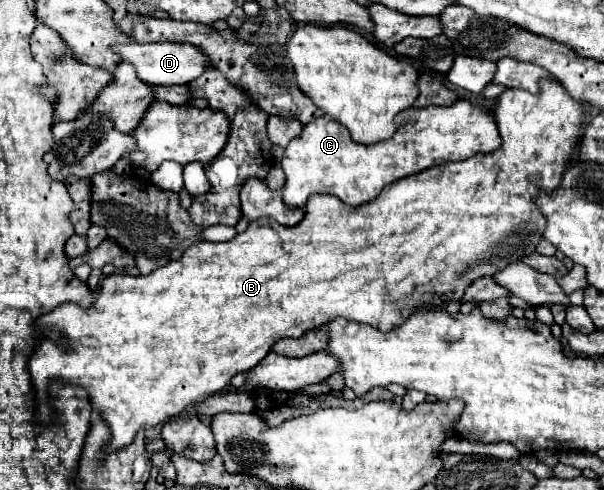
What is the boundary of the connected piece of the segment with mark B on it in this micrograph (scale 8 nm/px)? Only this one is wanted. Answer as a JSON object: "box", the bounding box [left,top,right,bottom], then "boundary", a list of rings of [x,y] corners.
{"box":[29,79,583,455],"boundary":[[[541,79],[537,95],[517,93],[515,89],[505,89],[497,97],[491,113],[495,117],[495,123],[497,123],[497,129],[499,129],[501,141],[503,141],[501,147],[495,149],[495,153],[475,155],[471,159],[457,161],[457,163],[443,163],[443,165],[437,165],[437,167],[429,167],[429,169],[425,169],[417,175],[397,179],[395,183],[387,185],[377,199],[373,199],[365,205],[359,205],[359,207],[349,207],[339,197],[333,197],[333,195],[311,195],[307,205],[305,205],[305,219],[301,223],[297,223],[295,227],[283,227],[273,219],[257,219],[257,221],[249,223],[245,233],[235,235],[231,241],[225,241],[225,243],[203,241],[203,243],[191,245],[185,251],[183,257],[179,257],[177,261],[169,261],[165,267],[159,267],[151,275],[133,277],[133,275],[127,275],[127,273],[113,273],[113,275],[105,277],[101,281],[101,289],[97,291],[97,297],[95,297],[95,301],[91,303],[89,309],[83,309],[75,303],[63,303],[63,305],[55,307],[51,313],[39,317],[35,329],[47,331],[47,329],[55,327],[61,335],[59,343],[63,343],[63,345],[59,345],[51,337],[39,337],[37,347],[33,349],[33,353],[29,357],[29,373],[31,373],[31,383],[33,383],[33,389],[35,389],[35,405],[37,405],[35,417],[37,417],[37,421],[41,421],[41,425],[53,423],[55,409],[51,407],[51,397],[49,397],[49,385],[53,381],[83,387],[83,389],[87,389],[89,399],[93,401],[93,407],[99,411],[99,415],[103,417],[103,421],[111,429],[111,439],[105,443],[101,453],[103,455],[113,453],[113,451],[129,445],[139,429],[147,429],[147,427],[155,427],[159,423],[165,423],[167,419],[171,419],[171,417],[179,415],[181,411],[189,409],[195,401],[203,401],[203,399],[207,399],[215,393],[221,393],[225,387],[229,387],[233,375],[247,373],[249,369],[253,369],[269,353],[269,349],[275,345],[275,341],[279,341],[283,337],[301,337],[305,331],[321,327],[335,317],[343,317],[343,319],[357,321],[357,323],[367,323],[375,329],[387,331],[387,329],[393,329],[395,325],[399,325],[415,307],[419,307],[419,305],[439,305],[443,299],[457,299],[459,301],[463,297],[467,285],[471,285],[475,279],[493,275],[495,271],[503,269],[505,265],[515,263],[517,259],[535,253],[535,245],[539,243],[541,233],[545,229],[545,217],[539,211],[539,207],[535,205],[535,197],[537,197],[537,191],[539,190],[551,193],[559,187],[561,177],[567,169],[567,163],[573,155],[573,149],[579,143],[583,103],[569,97],[569,91],[559,81]]]}

